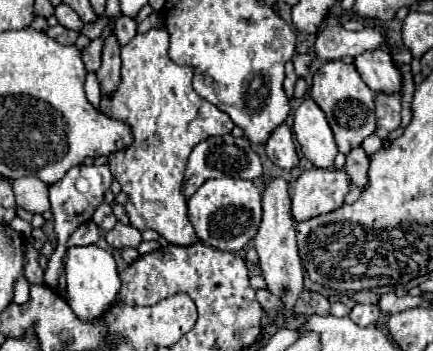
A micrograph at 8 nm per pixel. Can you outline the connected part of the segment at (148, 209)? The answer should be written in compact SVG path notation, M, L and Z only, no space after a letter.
M150 29L148 33L136 35L126 47L122 47L122 83L110 99L102 97L100 109L104 111L106 117L126 123L134 137L130 147L126 147L124 151L116 151L108 157L108 165L114 179L122 185L122 191L128 195L128 203L124 205L124 211L130 223L138 231L146 231L146 229L156 231L172 245L192 245L198 239L188 219L188 203L182 193L184 169L188 165L188 157L200 141L214 135L228 135L234 123L218 107L214 107L212 103L196 95L196 91L192 89L194 69L176 65L168 59L168 39L170 37L166 29Z

